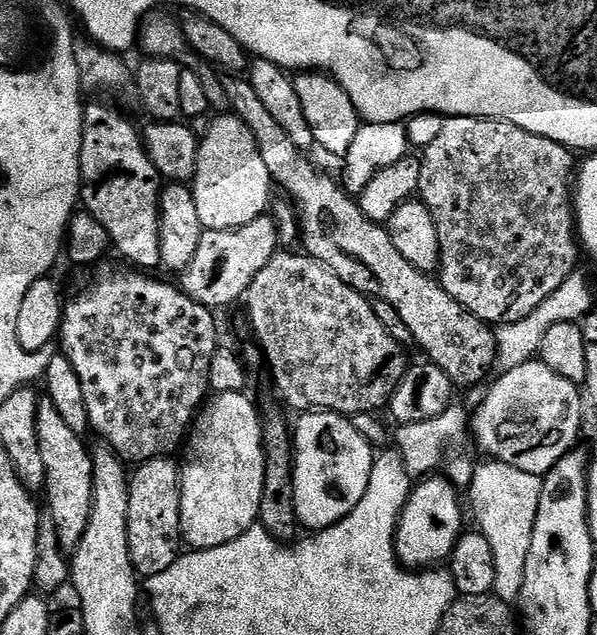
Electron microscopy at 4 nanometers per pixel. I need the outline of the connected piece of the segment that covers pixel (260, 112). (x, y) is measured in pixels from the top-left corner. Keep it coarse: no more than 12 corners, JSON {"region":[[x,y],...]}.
{"region":[[245,77],[223,81],[300,246],[387,302],[455,388],[498,366],[498,336],[309,162]]}

